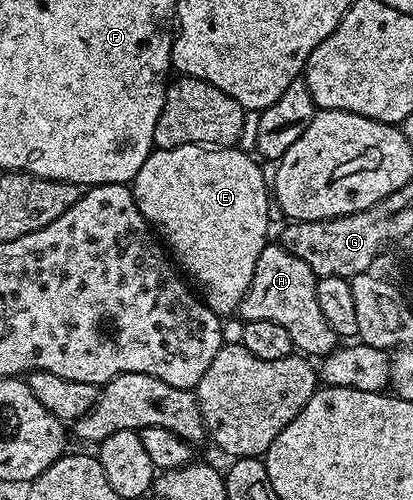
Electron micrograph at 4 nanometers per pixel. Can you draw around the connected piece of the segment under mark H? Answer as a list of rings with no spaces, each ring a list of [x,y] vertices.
[[[276,241],[269,242],[262,249],[252,284],[240,303],[238,315],[244,321],[274,321],[277,325],[282,325],[282,329],[290,333],[293,348],[308,357],[329,355],[338,346],[338,336],[334,329],[330,329],[330,325],[326,325],[322,309],[318,309],[316,285],[310,265],[306,265],[306,261],[302,261]]]

